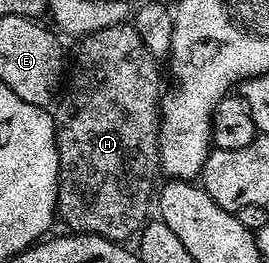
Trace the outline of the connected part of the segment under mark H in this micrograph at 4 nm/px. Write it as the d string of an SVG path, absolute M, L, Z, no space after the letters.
M128 21L89 33L79 45L78 54L74 57L74 70L69 70L64 92L52 109L54 145L58 148L56 213L60 221L67 225L67 230L126 243L130 236L131 240L141 233L143 225L151 216L152 198L156 193L154 176L160 173L158 135L160 98L164 88L162 77L158 74L159 58Z

